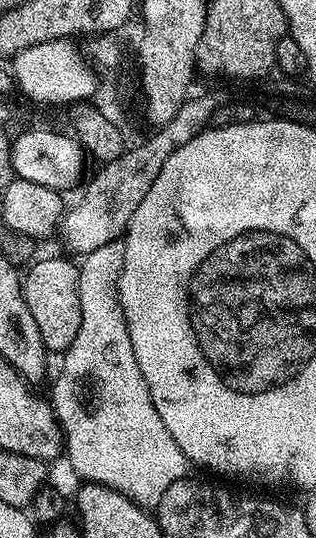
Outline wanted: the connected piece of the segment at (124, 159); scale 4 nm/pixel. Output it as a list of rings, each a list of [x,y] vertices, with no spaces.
[[[202,94],[187,98],[185,104],[168,120],[168,124],[157,127],[151,138],[143,140],[139,146],[131,145],[122,151],[116,160],[103,162],[97,167],[98,171],[90,178],[86,187],[83,185],[82,199],[74,207],[65,211],[60,223],[60,238],[66,241],[71,255],[85,256],[96,252],[96,248],[104,248],[104,244],[119,241],[125,235],[128,224],[132,220],[132,212],[140,208],[140,200],[148,196],[148,188],[156,184],[156,176],[160,176],[160,168],[168,164],[168,156],[188,140],[196,140],[213,123],[216,108],[220,108],[228,100],[227,95]]]

